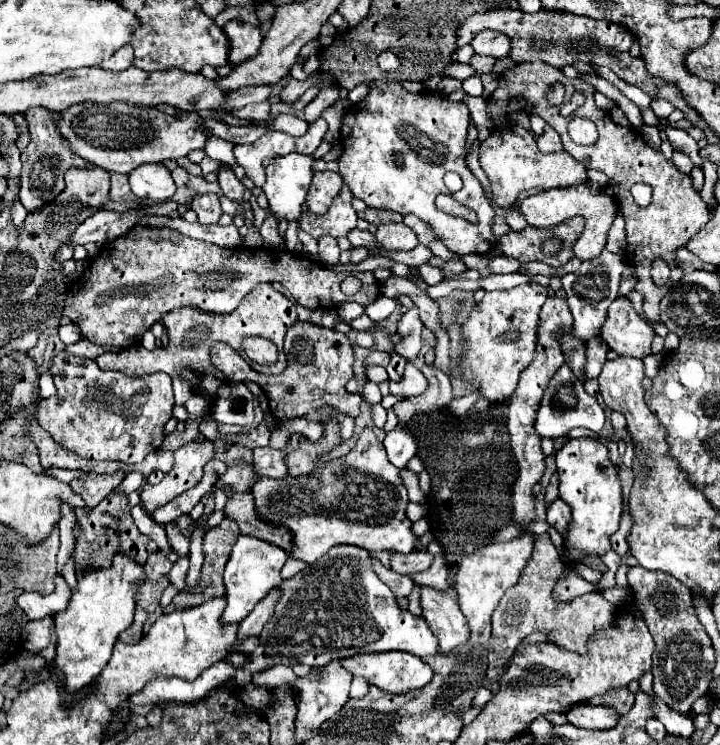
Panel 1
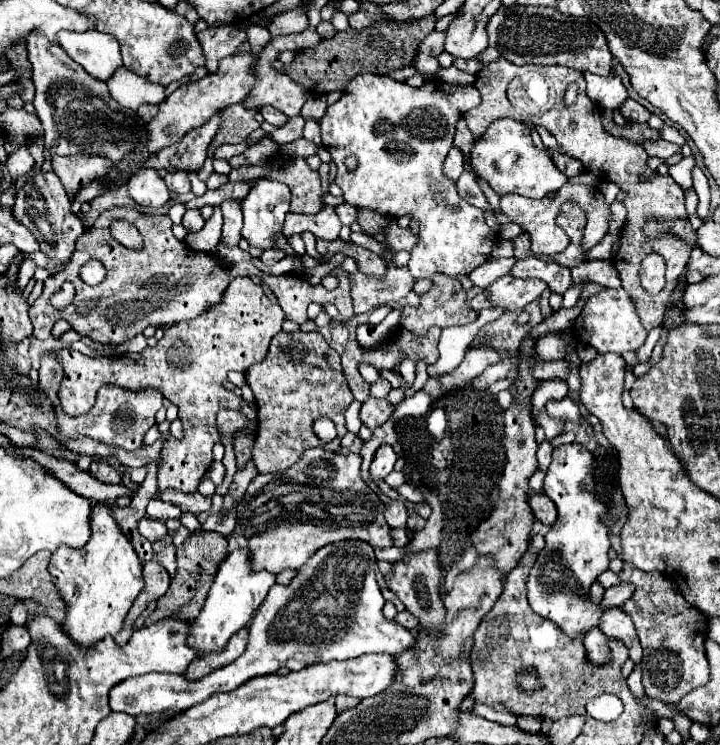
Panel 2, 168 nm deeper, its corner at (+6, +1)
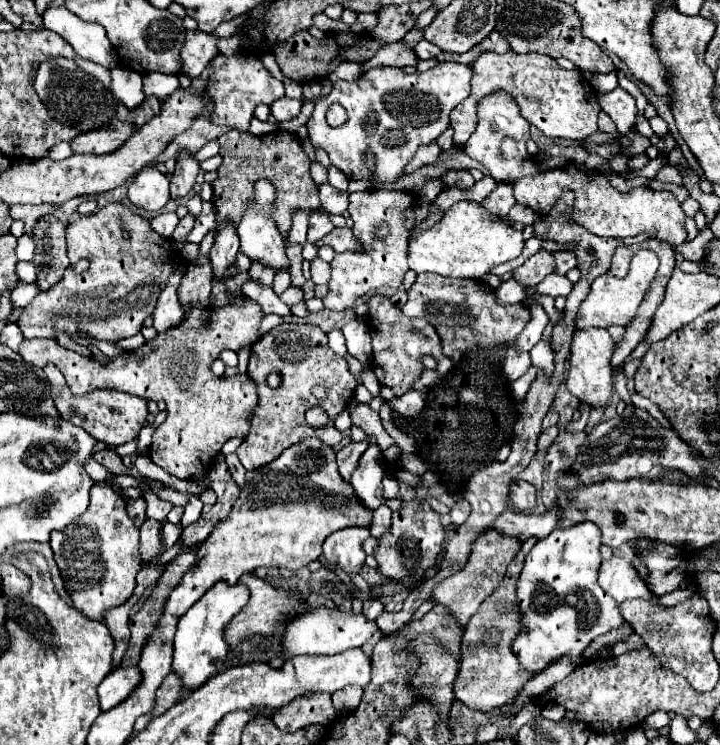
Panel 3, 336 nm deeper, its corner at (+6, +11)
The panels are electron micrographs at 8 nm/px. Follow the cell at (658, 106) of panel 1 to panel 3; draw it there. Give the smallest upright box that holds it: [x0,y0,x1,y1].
[597,86,637,136]

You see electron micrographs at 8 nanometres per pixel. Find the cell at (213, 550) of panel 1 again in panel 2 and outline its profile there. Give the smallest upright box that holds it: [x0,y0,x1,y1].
[145,532,227,624]

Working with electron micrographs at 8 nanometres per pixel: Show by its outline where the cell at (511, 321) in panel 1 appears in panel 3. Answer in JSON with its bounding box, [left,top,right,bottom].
[513,250,555,288]

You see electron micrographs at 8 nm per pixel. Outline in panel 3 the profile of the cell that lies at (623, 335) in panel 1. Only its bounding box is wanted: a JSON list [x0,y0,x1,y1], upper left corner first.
[577,250,659,330]

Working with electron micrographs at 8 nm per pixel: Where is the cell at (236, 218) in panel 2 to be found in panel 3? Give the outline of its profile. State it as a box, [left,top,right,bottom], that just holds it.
[209,224,239,280]

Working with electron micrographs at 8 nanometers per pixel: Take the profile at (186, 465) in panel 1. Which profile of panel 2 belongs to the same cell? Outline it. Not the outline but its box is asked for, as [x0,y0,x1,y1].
[55,278,285,492]

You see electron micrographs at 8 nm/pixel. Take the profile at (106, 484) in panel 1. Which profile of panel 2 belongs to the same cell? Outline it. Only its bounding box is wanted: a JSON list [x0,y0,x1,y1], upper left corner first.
[89,460,119,484]

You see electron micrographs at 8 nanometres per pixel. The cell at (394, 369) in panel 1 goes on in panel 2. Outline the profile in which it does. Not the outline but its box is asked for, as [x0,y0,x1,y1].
[371,378,393,398]

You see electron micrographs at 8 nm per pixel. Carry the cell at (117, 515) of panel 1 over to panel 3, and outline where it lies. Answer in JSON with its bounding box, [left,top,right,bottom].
[127,498,145,526]

